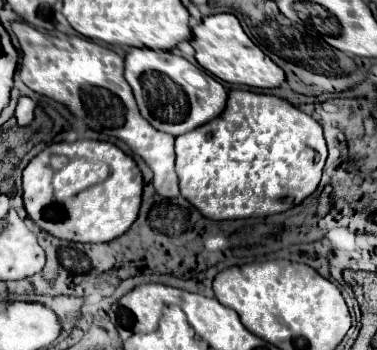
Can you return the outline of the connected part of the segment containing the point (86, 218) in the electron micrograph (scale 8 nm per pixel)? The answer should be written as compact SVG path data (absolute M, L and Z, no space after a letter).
M76 140L72 144L68 142L58 142L58 144L52 144L48 148L44 148L38 156L34 156L30 160L30 164L24 168L24 174L22 174L22 188L24 188L24 208L28 212L28 216L42 228L46 230L48 234L60 238L60 240L70 240L70 242L110 242L114 238L118 238L120 234L124 234L132 222L136 220L138 216L138 210L140 210L140 202L142 202L142 174L136 166L136 162L124 154L118 146L110 144L110 142L100 142L100 140Z

